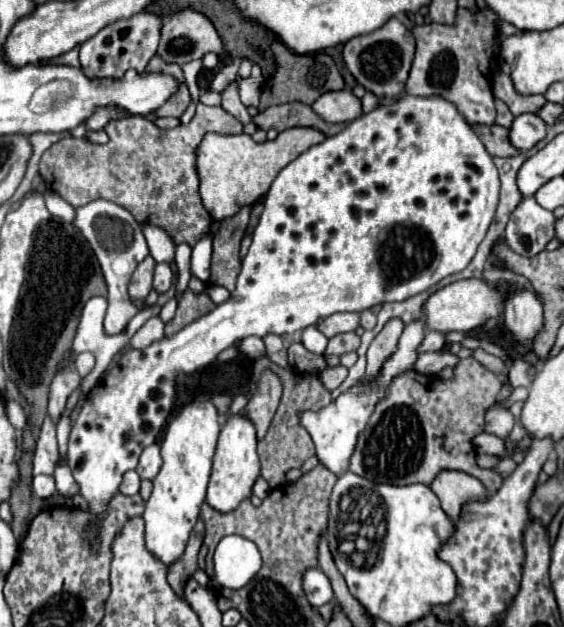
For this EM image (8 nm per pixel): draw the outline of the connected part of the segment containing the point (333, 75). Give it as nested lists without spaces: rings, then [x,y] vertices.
[[[273,40],[271,50],[277,60],[277,72],[269,82],[269,88],[265,86],[261,92],[261,104],[259,110],[265,110],[267,106],[273,104],[285,104],[285,102],[303,102],[303,104],[313,104],[321,94],[331,92],[331,90],[341,90],[343,76],[339,74],[333,58],[329,54],[317,52],[317,54],[293,54],[281,40]]]

